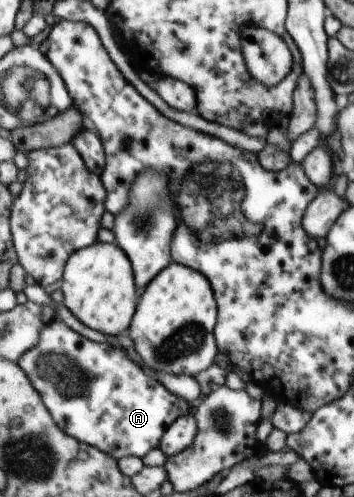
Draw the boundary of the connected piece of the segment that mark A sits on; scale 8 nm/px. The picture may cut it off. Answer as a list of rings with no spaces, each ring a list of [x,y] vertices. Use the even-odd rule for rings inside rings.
[[[59,317],[40,329],[38,345],[23,353],[16,363],[26,367],[25,374],[34,379],[34,387],[38,387],[46,407],[54,411],[54,419],[58,419],[58,427],[62,431],[82,443],[97,447],[115,460],[126,456],[142,459],[148,451],[159,447],[164,431],[189,411],[186,399],[176,397],[159,381],[146,375],[121,348],[108,342],[92,341],[72,330]]]

